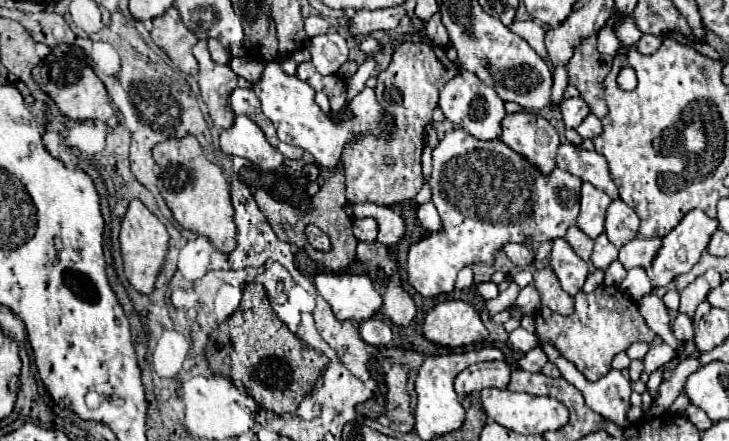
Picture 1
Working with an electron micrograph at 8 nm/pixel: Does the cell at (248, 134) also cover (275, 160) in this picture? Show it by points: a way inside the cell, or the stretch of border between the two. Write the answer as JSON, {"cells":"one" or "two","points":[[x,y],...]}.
{"cells":"one","points":[[262,149]]}

